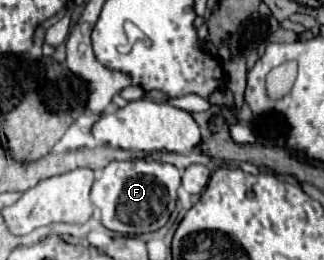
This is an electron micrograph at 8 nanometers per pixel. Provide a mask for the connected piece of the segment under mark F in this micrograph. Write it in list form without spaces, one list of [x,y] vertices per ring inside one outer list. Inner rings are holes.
[[[121,160],[103,168],[91,188],[91,202],[101,212],[101,224],[121,234],[145,234],[159,230],[175,210],[181,174],[173,164]]]

